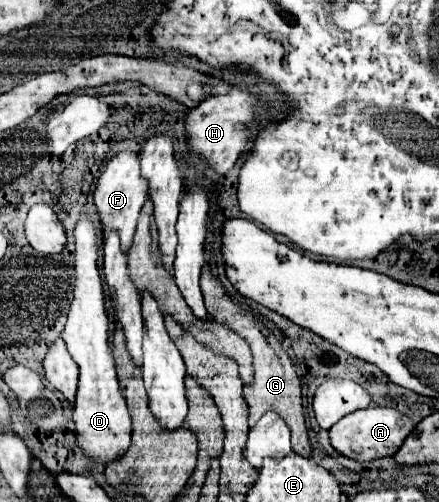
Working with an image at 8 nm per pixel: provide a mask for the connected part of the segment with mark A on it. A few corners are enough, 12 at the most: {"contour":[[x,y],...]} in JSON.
{"contour":[[365,408],[329,430],[337,454],[393,456],[413,432],[395,408]]}

